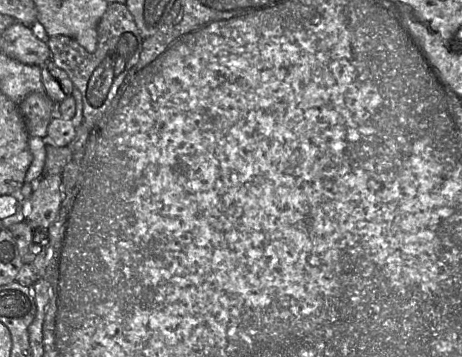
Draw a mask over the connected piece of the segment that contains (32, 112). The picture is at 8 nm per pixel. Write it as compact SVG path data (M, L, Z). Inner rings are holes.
M45 91L30 93L20 102L18 108L29 136L46 138L57 106Z

